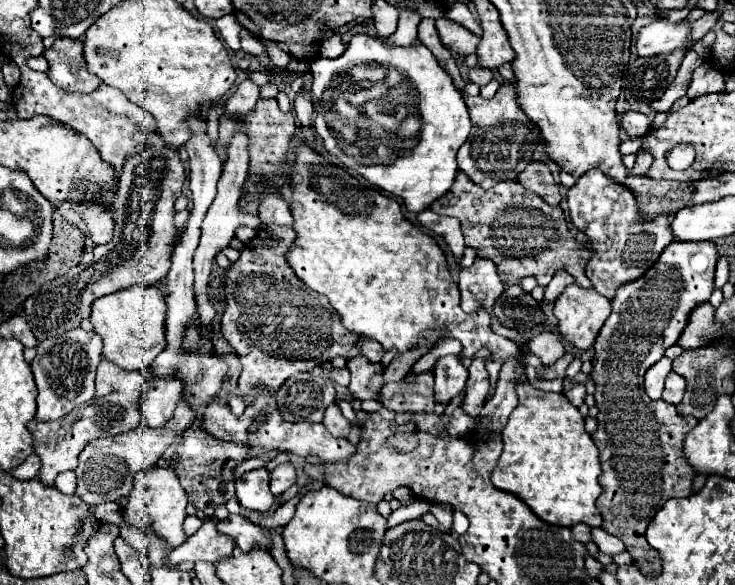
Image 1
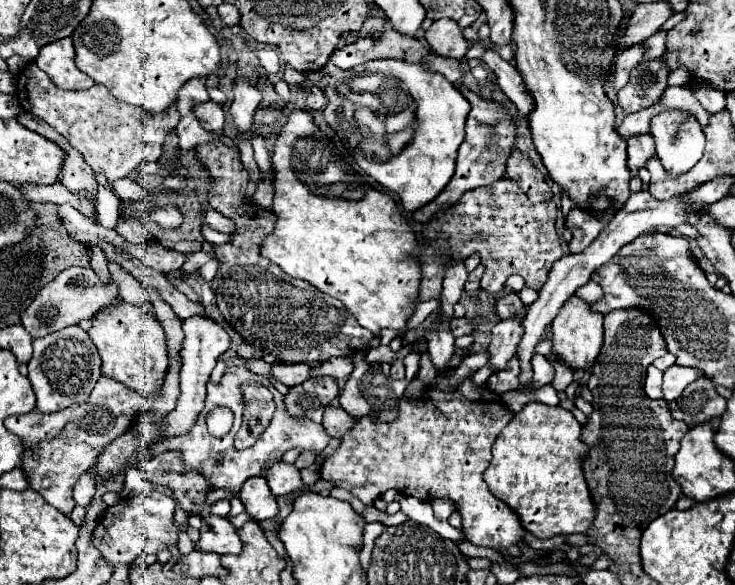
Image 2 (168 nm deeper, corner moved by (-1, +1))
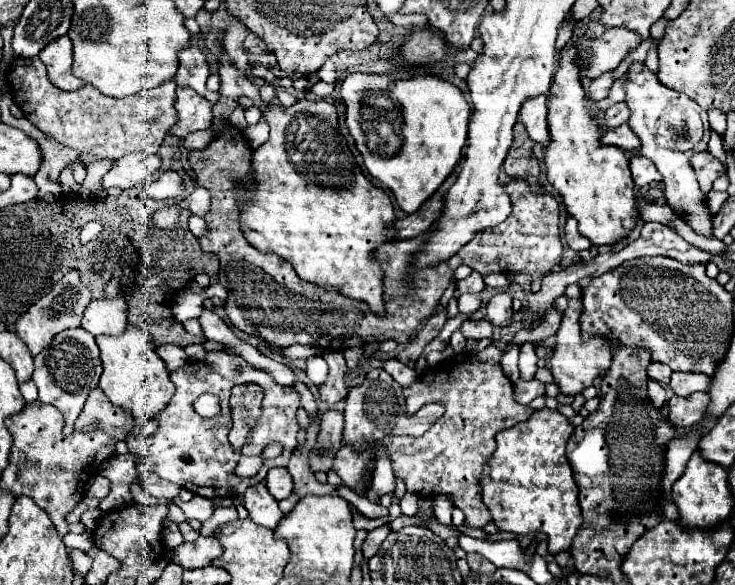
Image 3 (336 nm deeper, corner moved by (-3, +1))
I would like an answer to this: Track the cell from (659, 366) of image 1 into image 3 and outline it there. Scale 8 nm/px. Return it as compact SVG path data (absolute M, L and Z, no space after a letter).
M649 379L649 385L647 385L647 395L649 395L651 403L653 403L655 407L659 407L659 409L667 403L667 399L665 399L665 389L663 389L663 385L661 385L659 381Z

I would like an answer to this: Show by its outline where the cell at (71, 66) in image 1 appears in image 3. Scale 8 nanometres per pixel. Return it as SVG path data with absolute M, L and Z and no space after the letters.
M67 35L55 39L53 43L49 43L41 53L39 59L43 61L43 65L47 67L47 75L49 81L63 89L63 91L77 91L85 85L85 81L77 79L71 73L71 39Z

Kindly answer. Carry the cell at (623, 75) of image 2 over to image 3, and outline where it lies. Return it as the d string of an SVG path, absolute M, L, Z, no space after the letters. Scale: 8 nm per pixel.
M607 71L601 77L593 79L591 85L589 85L589 97L591 99L605 99L609 95L609 89L611 89L613 81L615 81L613 79L613 71Z

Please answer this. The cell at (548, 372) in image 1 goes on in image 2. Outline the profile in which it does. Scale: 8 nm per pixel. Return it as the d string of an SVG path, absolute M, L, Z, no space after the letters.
M533 355L531 365L533 365L533 379L529 381L529 387L537 389L537 387L543 387L543 385L551 383L555 369L543 355Z

